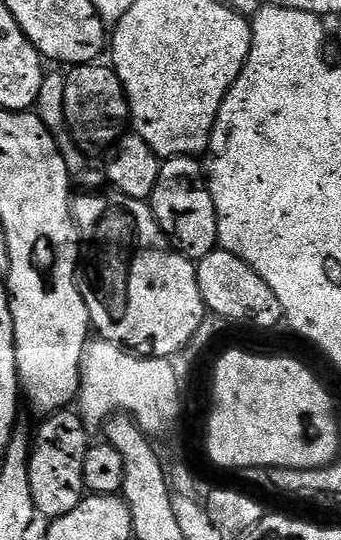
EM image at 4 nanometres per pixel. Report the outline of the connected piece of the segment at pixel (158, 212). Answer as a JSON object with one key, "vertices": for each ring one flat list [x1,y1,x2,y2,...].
{"vertices":[[195,157,166,158,159,166,157,187,153,187,149,198,155,222,163,228,163,234,183,256,196,263,219,244,215,204,207,189,204,166,197,162]]}

